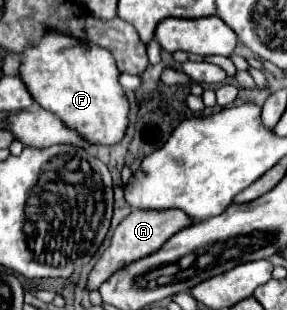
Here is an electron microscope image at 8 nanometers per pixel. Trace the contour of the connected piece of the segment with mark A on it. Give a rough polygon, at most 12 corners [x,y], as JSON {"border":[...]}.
{"border":[[132,210],[88,276],[98,290],[192,224],[180,210]]}

